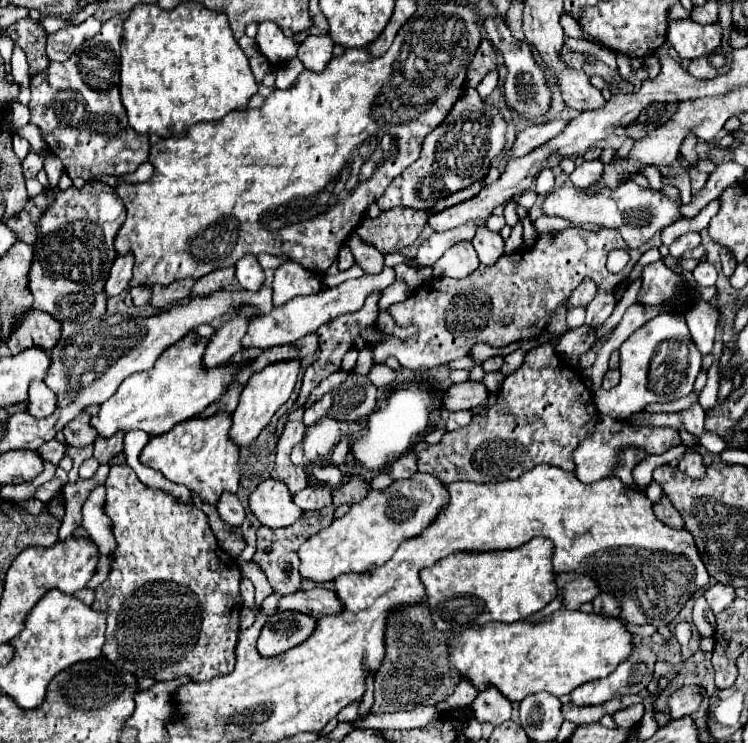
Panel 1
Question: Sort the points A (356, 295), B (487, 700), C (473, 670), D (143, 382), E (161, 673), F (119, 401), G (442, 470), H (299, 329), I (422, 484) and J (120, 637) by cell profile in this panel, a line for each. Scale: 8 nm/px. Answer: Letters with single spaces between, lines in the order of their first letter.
A H
B
C
D F
E J
G
I

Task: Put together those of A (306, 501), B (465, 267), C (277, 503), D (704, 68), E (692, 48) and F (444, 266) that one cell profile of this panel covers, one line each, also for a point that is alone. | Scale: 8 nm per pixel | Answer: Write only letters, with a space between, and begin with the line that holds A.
A
B F
C
D
E

